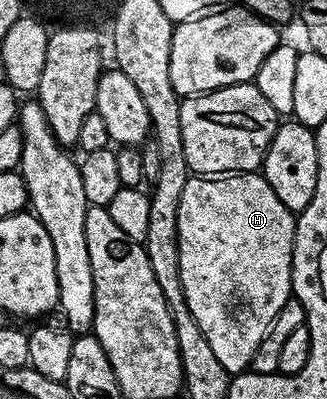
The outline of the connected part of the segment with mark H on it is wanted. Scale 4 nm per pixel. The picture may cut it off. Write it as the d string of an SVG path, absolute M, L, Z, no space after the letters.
M240 172L222 176L191 176L185 184L185 192L181 192L181 204L177 212L177 228L179 229L179 263L181 264L181 284L185 292L185 300L189 304L189 312L193 312L193 320L197 320L197 328L205 332L205 340L209 340L209 348L217 355L217 360L225 364L227 373L234 376L241 374L251 365L253 352L257 352L257 344L265 340L271 321L281 312L291 293L291 257L295 247L296 215L281 200L277 200L277 192L269 188L269 184L259 172Z

